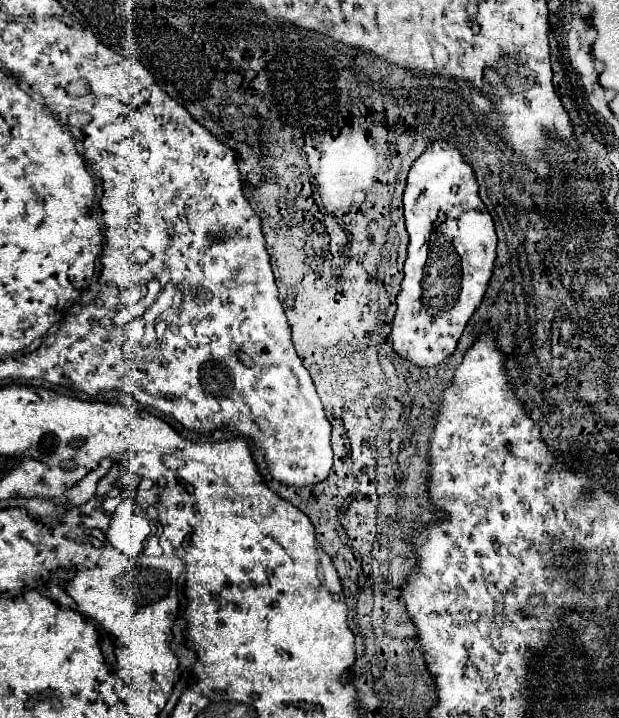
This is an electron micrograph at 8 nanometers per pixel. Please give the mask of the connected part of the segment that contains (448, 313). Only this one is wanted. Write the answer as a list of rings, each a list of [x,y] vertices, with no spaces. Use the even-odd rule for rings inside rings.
[[[434,139],[428,143],[426,151],[412,163],[408,185],[404,191],[404,215],[410,243],[408,259],[404,263],[402,289],[396,297],[398,309],[390,333],[392,349],[414,367],[434,367],[456,349],[456,343],[468,319],[484,297],[496,257],[496,231],[492,217],[478,195],[474,169],[464,161],[456,145],[446,139]]]

